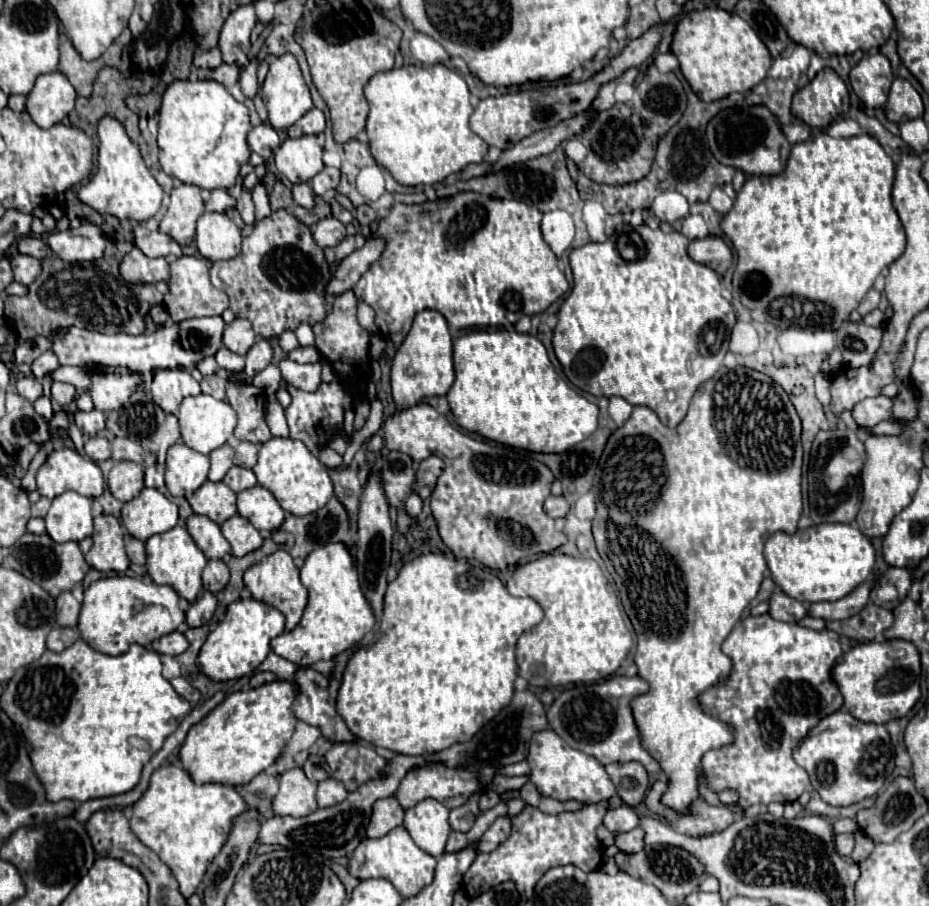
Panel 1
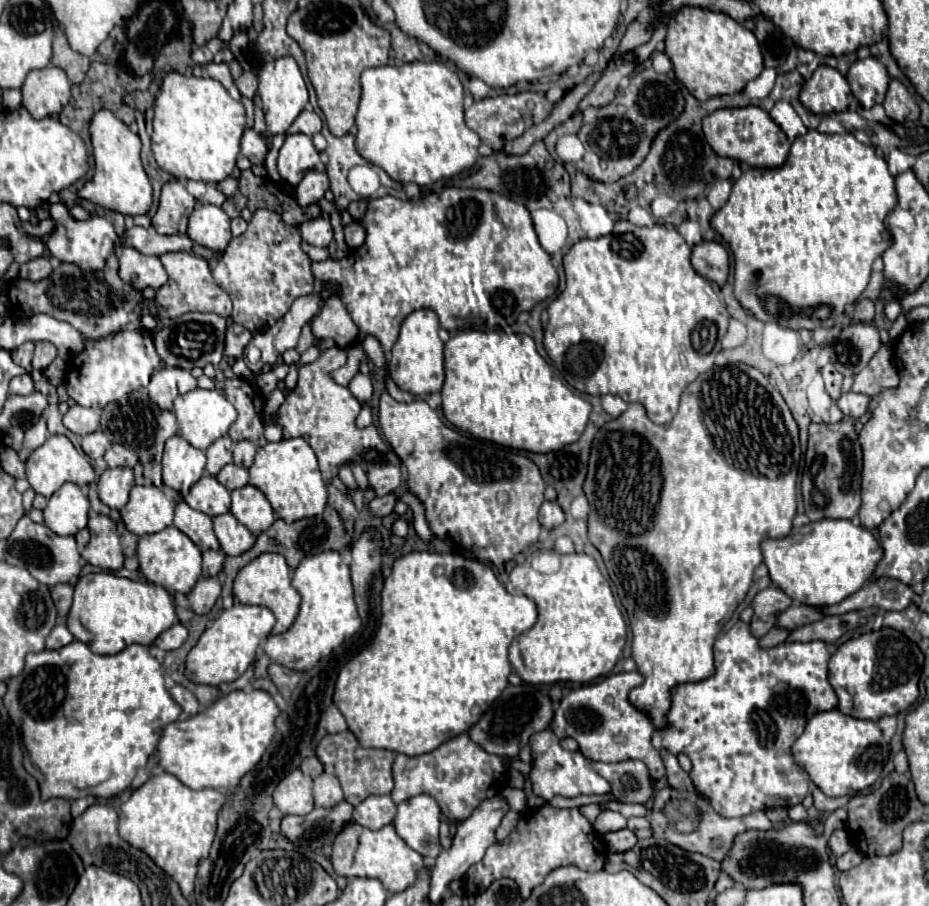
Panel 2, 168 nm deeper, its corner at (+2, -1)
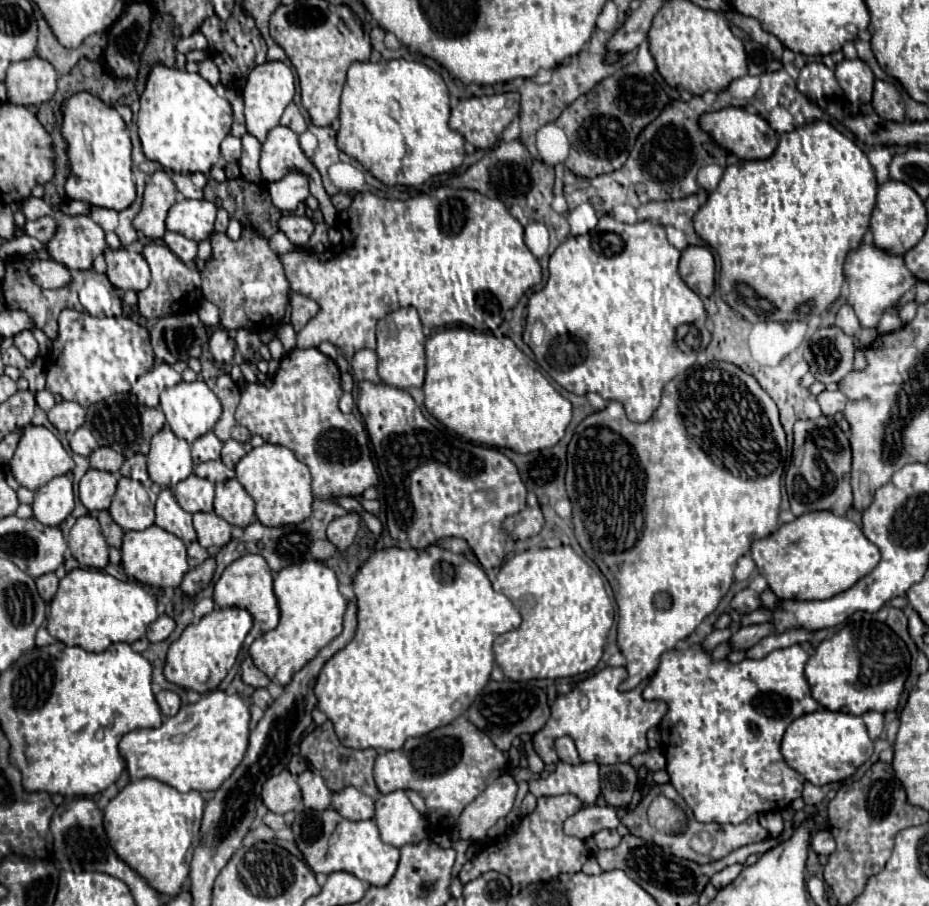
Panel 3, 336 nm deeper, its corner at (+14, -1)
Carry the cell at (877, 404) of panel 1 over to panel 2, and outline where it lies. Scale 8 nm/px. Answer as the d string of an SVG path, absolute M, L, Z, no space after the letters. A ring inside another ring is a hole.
M853 391L843 393L843 395L837 399L837 407L839 407L845 415L849 415L849 417L853 417L853 419L859 419L859 417L867 411L867 405L869 405L869 397L867 397L867 395L861 395L861 393L853 393Z

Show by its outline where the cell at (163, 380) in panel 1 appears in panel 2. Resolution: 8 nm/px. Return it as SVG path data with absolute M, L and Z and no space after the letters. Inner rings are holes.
M163 367L151 375L149 397L161 407L171 411L177 395L193 391L197 387L197 379L179 367Z

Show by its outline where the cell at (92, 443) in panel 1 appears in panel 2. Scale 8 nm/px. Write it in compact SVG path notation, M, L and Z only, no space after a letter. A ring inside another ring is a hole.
M95 431L95 433L81 437L81 447L83 447L85 455L89 455L91 459L97 459L97 457L105 455L105 451L111 447L111 441L101 431Z

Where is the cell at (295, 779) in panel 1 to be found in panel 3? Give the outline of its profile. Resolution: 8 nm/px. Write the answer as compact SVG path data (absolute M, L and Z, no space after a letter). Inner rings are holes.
M283 769L279 775L271 777L263 787L263 803L271 813L289 813L301 803L301 791L295 777Z

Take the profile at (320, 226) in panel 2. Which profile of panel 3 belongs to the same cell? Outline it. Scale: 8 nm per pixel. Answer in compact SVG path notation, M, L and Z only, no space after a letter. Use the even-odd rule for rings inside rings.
M287 215L279 221L279 229L295 243L295 245L307 245L315 223L309 217L297 217L297 215Z

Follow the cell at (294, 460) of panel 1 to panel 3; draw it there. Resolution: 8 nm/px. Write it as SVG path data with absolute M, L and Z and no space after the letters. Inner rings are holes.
M263 443L251 449L235 467L237 481L255 501L255 517L267 527L281 527L289 523L301 523L311 515L311 473L309 467L283 445Z

